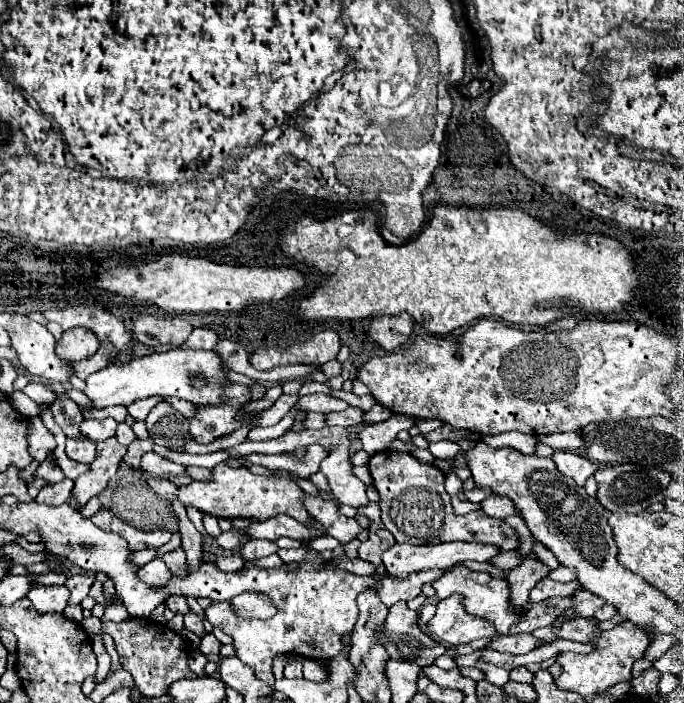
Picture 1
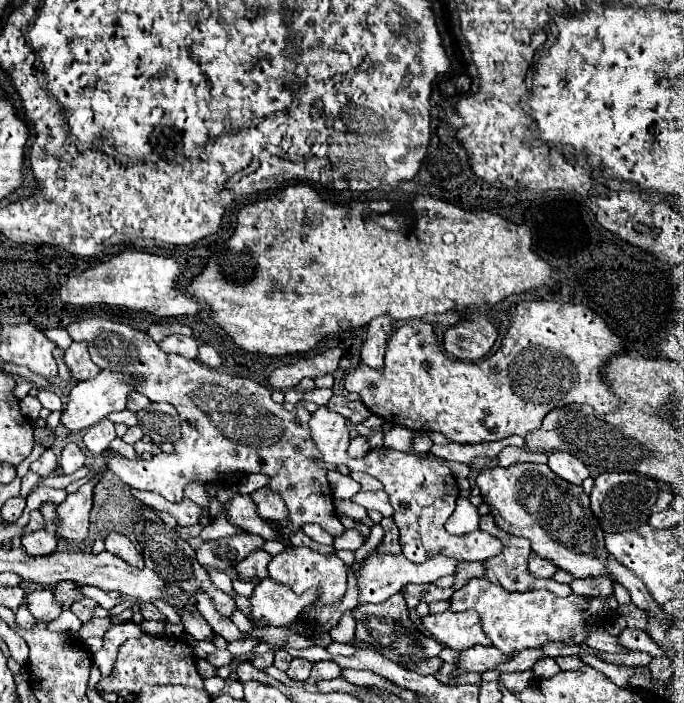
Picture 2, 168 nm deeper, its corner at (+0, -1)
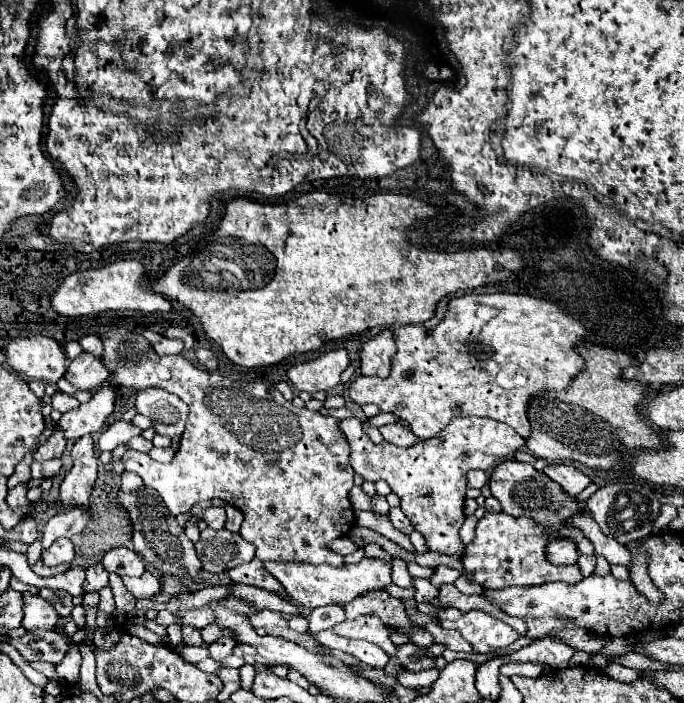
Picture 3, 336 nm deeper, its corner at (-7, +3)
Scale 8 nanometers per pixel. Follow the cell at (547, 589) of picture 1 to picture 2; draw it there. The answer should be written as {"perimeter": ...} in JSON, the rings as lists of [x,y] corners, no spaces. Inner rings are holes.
{"perimeter":[[[492,515],[480,517],[480,529],[482,529],[482,531],[488,531],[490,535],[492,535],[492,533],[498,535],[498,537],[502,539],[502,543],[504,543],[504,549],[501,555],[494,557],[494,559],[490,559],[490,561],[486,561],[486,569],[488,569],[488,571],[486,571],[486,577],[488,577],[492,583],[502,585],[504,589],[510,592],[527,592],[530,591],[530,589],[532,589],[532,591],[534,591],[534,589],[546,589],[546,591],[554,593],[556,597],[568,597],[568,595],[572,595],[570,585],[556,583],[554,579],[534,579],[534,577],[530,577],[528,571],[528,558],[532,549],[528,539],[512,537],[512,535],[508,535],[506,531],[502,531],[494,522],[494,517],[492,517]],[[500,573],[502,573],[502,575],[500,575]]]}

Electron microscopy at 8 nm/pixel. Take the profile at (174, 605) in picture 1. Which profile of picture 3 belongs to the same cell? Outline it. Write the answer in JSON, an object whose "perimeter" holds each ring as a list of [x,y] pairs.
{"perimeter":[[[227,637],[219,639],[217,643],[209,645],[211,659],[215,659],[215,661],[221,661],[223,657],[227,657],[227,655],[231,655],[231,653],[233,653],[233,647],[235,647],[235,641],[233,641],[233,639],[227,639]]]}

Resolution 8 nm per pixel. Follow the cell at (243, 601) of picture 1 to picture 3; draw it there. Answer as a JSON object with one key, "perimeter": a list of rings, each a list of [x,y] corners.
{"perimeter":[[[365,557],[357,565],[331,567],[331,565],[311,565],[311,563],[287,563],[287,561],[265,561],[265,569],[285,587],[289,599],[299,603],[299,607],[321,607],[331,603],[347,603],[359,597],[363,591],[385,589],[391,583],[391,565]]]}

